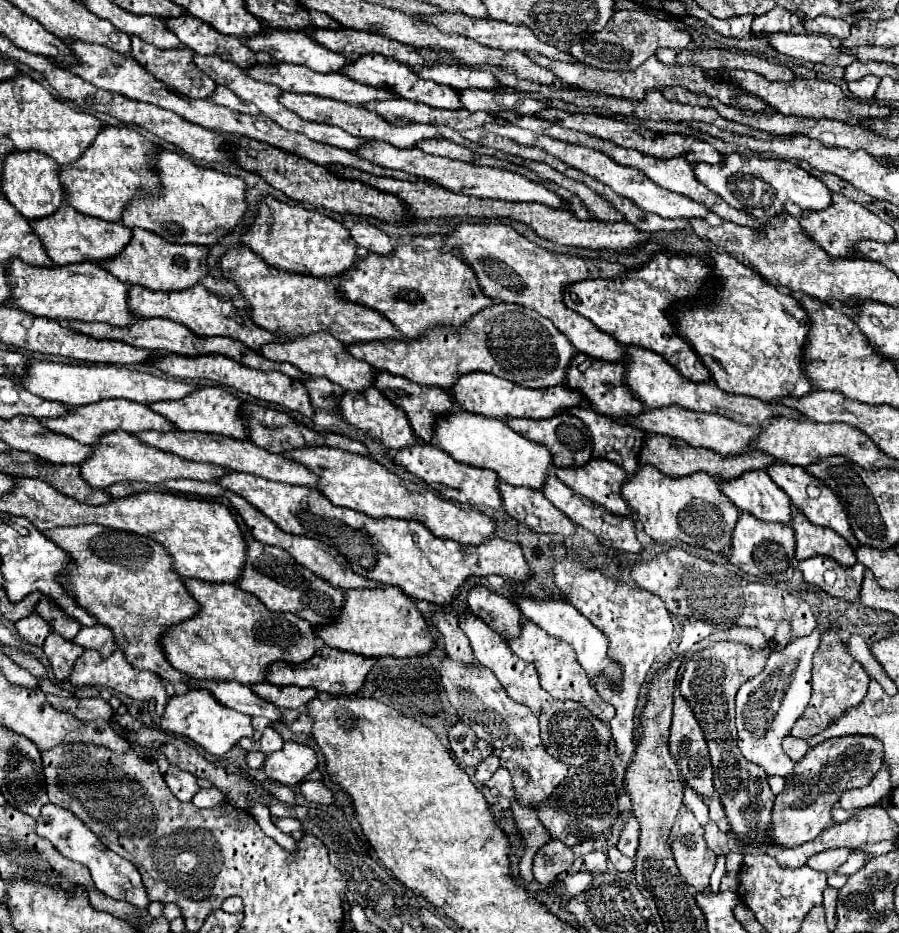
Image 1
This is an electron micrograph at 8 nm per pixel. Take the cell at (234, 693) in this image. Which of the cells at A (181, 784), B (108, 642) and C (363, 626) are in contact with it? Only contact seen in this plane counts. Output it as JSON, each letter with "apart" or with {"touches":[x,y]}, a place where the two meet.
{"A":"apart","B":"apart","C":"apart"}

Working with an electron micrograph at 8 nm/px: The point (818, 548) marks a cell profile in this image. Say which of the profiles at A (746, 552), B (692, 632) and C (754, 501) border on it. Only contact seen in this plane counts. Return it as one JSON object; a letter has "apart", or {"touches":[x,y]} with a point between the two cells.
{"A":{"touches":[795,543]},"B":"apart","C":{"touches":[791,516]}}

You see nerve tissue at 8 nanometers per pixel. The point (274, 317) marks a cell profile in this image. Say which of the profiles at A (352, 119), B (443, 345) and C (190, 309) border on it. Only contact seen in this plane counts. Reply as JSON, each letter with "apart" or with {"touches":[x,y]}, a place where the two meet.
{"A":"apart","B":{"touches":[377,340]},"C":{"touches":[257,324]}}

